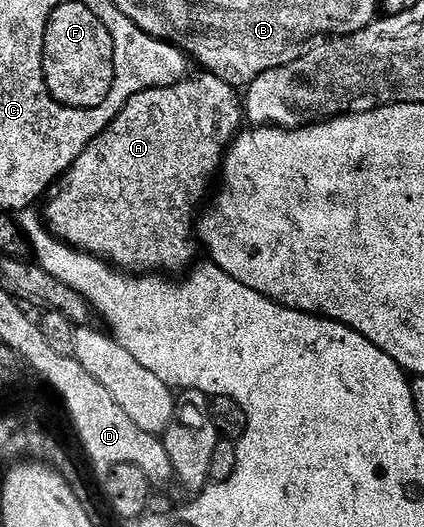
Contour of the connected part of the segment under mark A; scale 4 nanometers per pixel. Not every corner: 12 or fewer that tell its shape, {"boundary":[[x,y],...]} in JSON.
{"boundary":[[206,72],[133,96],[50,191],[60,242],[142,276],[196,261],[245,122]]}

